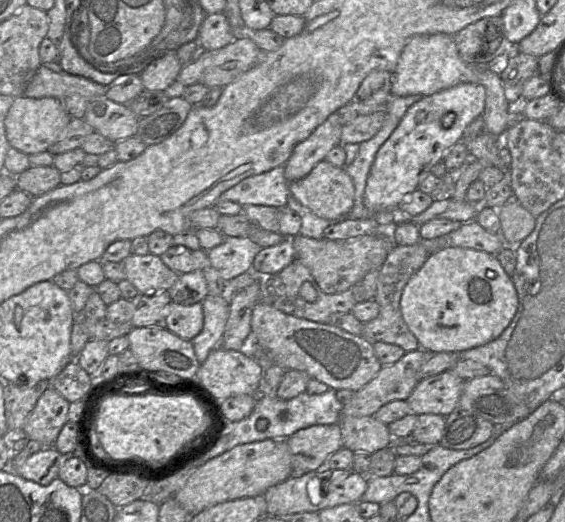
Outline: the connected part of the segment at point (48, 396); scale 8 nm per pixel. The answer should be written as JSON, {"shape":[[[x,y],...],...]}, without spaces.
{"shape":[[[49,387],[38,399],[23,426],[23,434],[40,442],[43,447],[53,447],[57,437],[68,422],[70,402],[58,391]]]}

